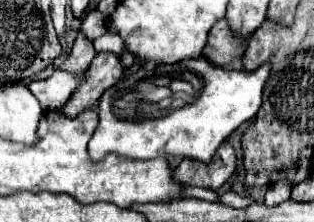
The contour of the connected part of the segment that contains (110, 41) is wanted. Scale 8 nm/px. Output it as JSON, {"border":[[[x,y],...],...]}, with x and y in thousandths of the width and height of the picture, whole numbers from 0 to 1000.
{"border":[[[341,140],[334,158],[309,167],[296,185],[303,230],[334,230],[334,239],[398,239],[398,185],[385,185],[385,158],[373,140]]]}

